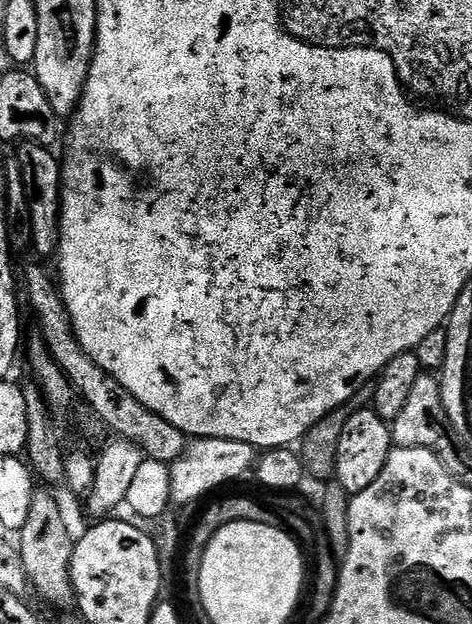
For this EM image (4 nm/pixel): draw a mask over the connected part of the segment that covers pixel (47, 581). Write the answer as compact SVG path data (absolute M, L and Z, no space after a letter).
M47 490L36 491L29 508L29 518L25 526L17 533L19 557L23 559L23 568L27 572L30 587L47 604L55 608L72 607L75 604L75 587L71 581L71 563L76 537L67 529L67 520L59 509L59 504Z

